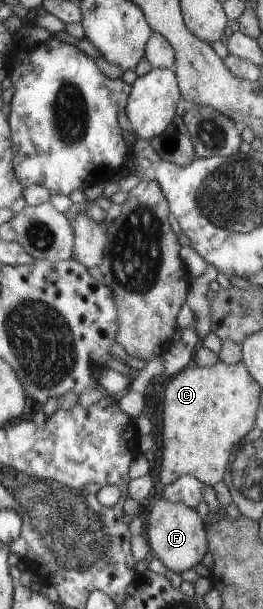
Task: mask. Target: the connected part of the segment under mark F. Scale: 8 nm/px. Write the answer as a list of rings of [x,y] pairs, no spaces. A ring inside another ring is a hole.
[[[161,498],[151,504],[143,536],[151,553],[150,557],[158,558],[168,570],[177,574],[198,564],[207,551],[204,524],[194,509],[183,502],[171,503]]]

